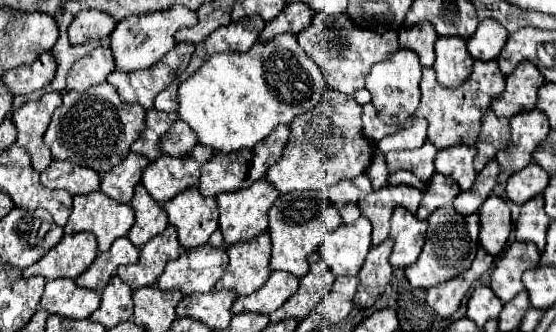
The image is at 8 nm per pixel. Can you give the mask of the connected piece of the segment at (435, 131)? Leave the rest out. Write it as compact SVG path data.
M475 61L471 77L457 89L445 89L437 83L436 73L432 67L423 67L421 77L421 101L413 117L425 117L429 121L427 137L437 149L449 149L455 145L475 145L481 131L481 117L485 109L491 107L493 95L499 93L499 81L505 87L505 75L501 73L497 61Z

